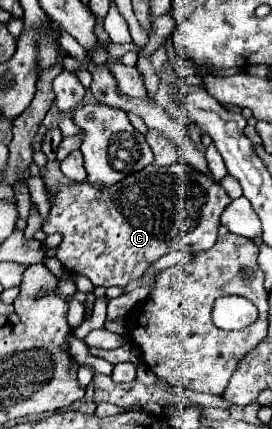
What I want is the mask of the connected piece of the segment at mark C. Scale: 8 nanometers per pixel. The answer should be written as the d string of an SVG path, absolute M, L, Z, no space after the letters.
M177 162L173 166L145 166L141 172L131 174L117 186L105 190L95 190L95 186L87 182L63 186L57 194L53 194L53 198L55 204L51 206L49 218L43 222L43 232L59 232L63 236L57 258L69 272L85 274L93 282L93 286L105 288L127 286L129 282L137 280L151 262L169 252L199 252L211 248L217 240L221 212L231 202L223 186L215 184L207 174L193 170L193 166L189 166L187 162Z

